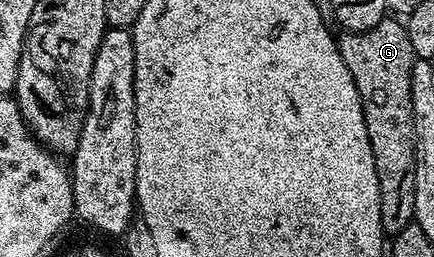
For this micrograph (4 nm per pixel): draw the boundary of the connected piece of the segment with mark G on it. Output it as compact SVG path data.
M386 17L369 31L354 31L342 36L339 46L343 65L347 65L351 81L355 81L355 89L359 89L363 121L367 125L367 141L371 141L371 153L375 157L381 230L392 237L399 233L399 229L407 229L415 213L417 157L411 105L411 69L415 56L411 49L411 37L407 37L405 24L397 17Z

